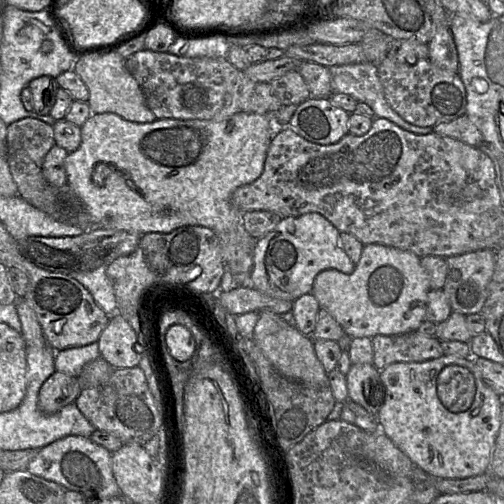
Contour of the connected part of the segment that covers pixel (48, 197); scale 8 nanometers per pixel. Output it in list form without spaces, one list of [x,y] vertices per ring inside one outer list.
[[[23,118],[7,127],[6,152],[7,162],[14,182],[18,187],[18,195],[27,203],[45,212],[55,220],[76,226],[89,232],[100,229],[97,219],[92,217],[85,203],[73,192],[69,185],[62,187],[51,185],[43,176],[44,158],[56,145],[53,127],[41,120]]]

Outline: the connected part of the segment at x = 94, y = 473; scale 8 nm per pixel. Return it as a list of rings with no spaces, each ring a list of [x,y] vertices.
[[[67,436],[39,449],[26,470],[43,479],[76,491],[89,499],[108,499],[121,495],[112,472],[112,453],[83,436]]]

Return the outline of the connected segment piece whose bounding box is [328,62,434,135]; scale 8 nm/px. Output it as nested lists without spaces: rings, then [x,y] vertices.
[[[368,62],[328,67],[332,75],[334,93],[352,96],[358,102],[368,104],[375,118],[385,118],[400,128],[418,134],[434,133],[433,127],[419,127],[405,121],[387,102],[378,76],[378,65]]]

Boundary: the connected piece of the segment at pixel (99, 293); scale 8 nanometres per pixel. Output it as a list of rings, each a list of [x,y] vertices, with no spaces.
[[[100,266],[91,271],[71,273],[92,295],[96,304],[108,315],[116,309],[116,298],[113,285],[106,274],[107,266]]]

